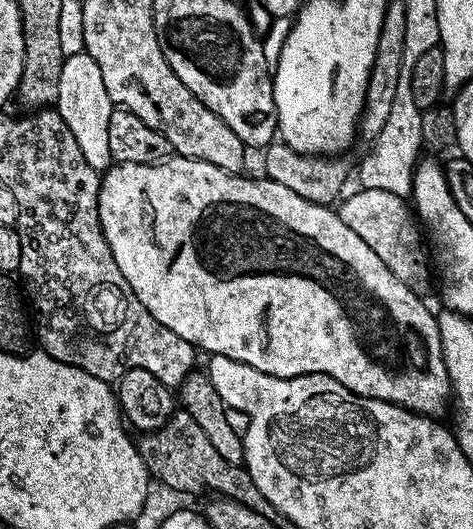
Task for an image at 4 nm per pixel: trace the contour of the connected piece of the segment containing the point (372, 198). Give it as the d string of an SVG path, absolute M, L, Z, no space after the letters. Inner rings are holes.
M355 189L355 194L347 193L337 207L340 220L388 264L388 268L398 277L413 294L426 296L430 290L430 270L432 274L432 258L426 255L427 243L424 241L420 223L407 199L383 190Z

